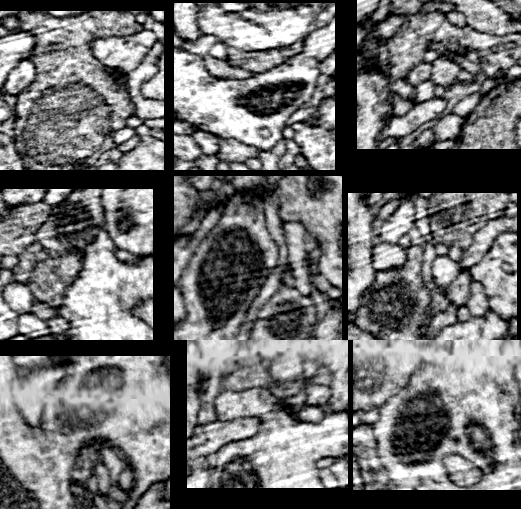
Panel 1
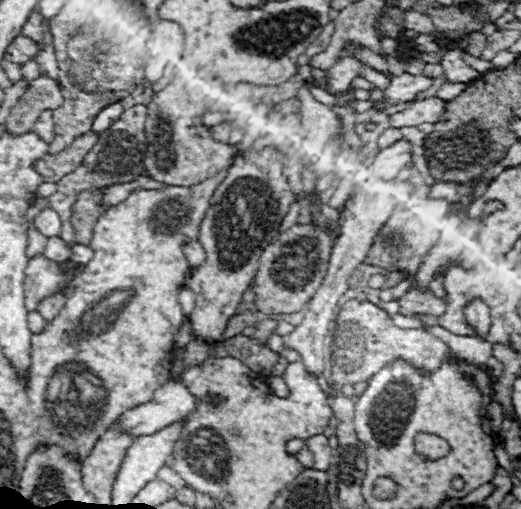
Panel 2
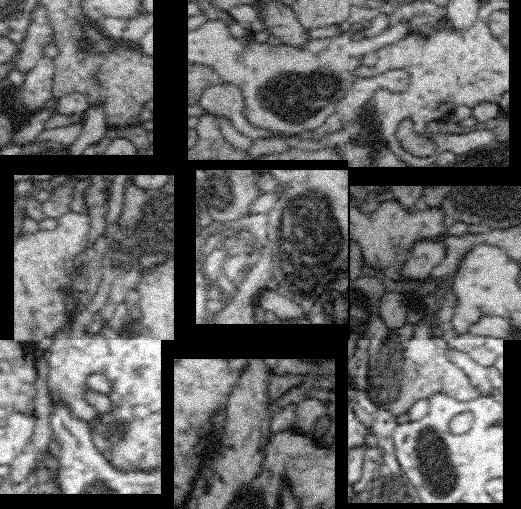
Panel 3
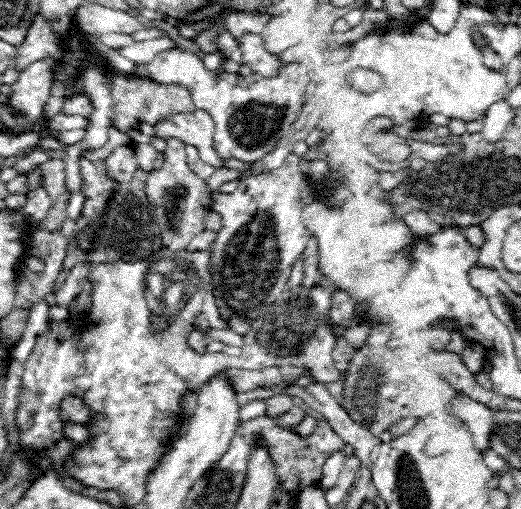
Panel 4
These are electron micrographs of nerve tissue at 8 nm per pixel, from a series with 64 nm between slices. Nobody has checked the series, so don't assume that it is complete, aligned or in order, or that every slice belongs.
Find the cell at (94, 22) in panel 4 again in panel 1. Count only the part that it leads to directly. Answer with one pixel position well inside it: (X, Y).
(126, 53)

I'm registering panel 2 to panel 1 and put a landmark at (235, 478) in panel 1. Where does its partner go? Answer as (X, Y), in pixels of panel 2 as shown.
(203, 450)

